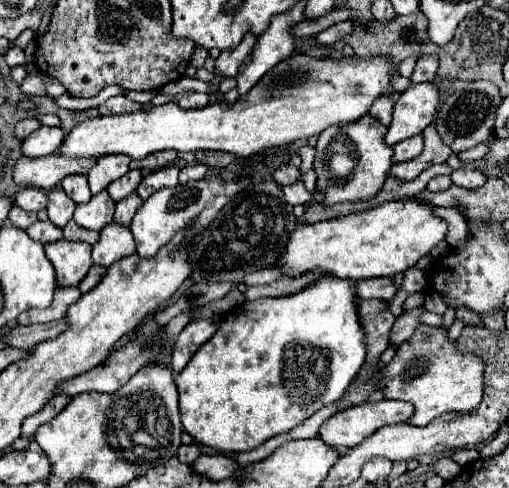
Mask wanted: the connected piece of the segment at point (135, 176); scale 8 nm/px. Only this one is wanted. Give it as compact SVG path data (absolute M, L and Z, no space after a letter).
M132 169L132 171L128 171L122 179L110 183L108 193L110 193L110 197L112 197L114 201L124 199L126 195L130 195L130 193L136 191L136 187L138 187L140 181L142 181L142 171L140 171L140 169Z

